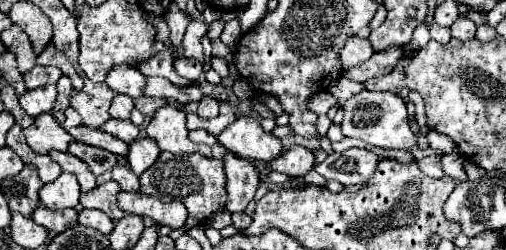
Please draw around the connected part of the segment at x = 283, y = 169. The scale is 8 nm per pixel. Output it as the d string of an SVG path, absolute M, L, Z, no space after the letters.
M292 145L286 153L272 161L272 169L290 177L304 177L316 165L314 153L302 145Z

